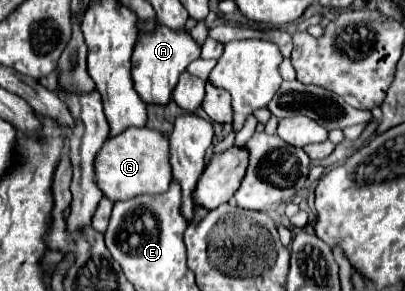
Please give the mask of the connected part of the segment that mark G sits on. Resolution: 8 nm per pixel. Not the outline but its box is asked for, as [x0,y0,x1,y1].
[95,127,171,201]

